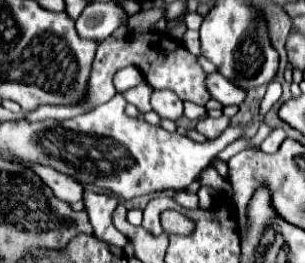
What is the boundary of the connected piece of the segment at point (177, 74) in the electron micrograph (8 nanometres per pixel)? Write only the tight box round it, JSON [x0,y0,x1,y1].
[24,33,210,119]

